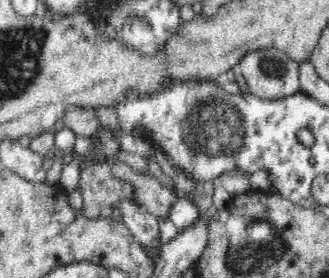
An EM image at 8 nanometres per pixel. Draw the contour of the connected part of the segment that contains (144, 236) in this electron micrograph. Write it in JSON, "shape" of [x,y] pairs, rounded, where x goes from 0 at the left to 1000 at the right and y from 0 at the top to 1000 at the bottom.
{"shape":[[[395,723],[362,734],[374,802],[435,892],[489,899],[492,871],[477,784],[438,737]]]}

